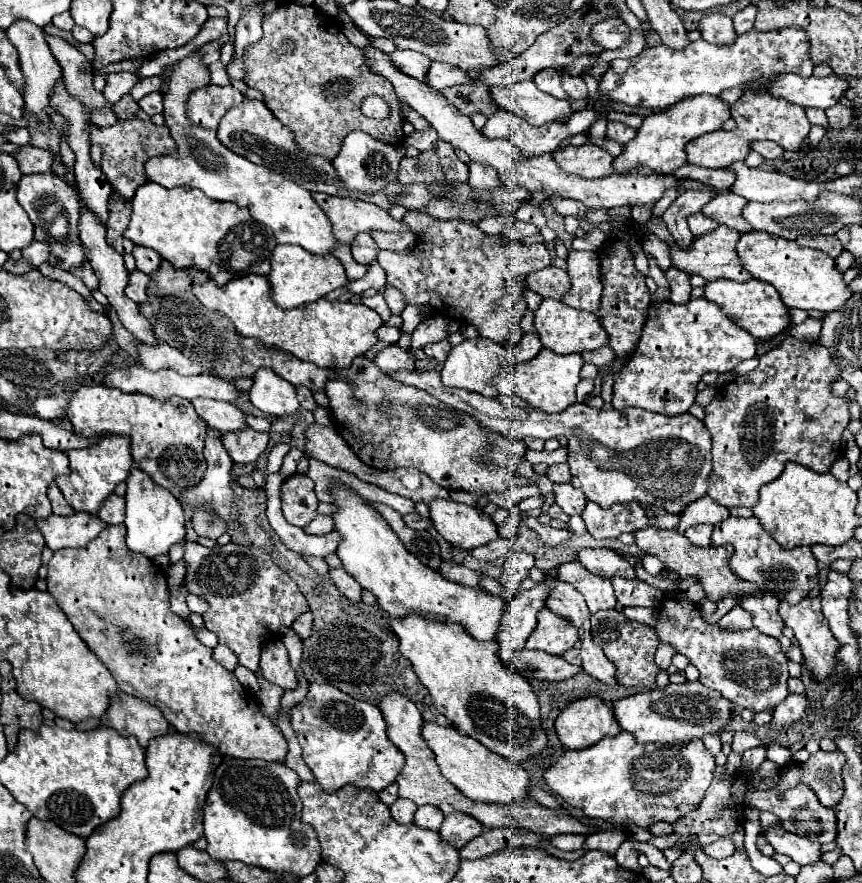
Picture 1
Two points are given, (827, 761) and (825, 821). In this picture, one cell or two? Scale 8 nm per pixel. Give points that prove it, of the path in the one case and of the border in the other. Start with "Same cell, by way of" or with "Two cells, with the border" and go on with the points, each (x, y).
Two cells, with the border (775, 788), (777, 791), (785, 792), (790, 788), (796, 787), (798, 784), (806, 784), (816, 793), (818, 800), (825, 807), (833, 807)

